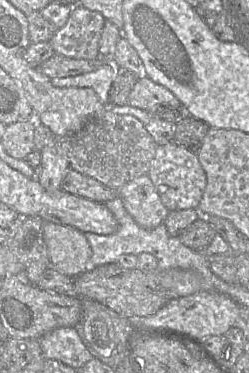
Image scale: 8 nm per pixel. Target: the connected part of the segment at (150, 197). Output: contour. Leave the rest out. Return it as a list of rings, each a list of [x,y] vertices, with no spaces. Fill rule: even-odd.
[[[148,175],[137,177],[118,190],[127,213],[142,228],[153,229],[164,223],[169,210],[162,203]]]

